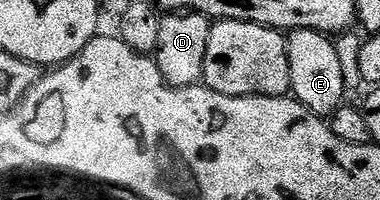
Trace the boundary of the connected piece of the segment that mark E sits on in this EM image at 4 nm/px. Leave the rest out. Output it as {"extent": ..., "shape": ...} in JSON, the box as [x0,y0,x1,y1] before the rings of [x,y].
{"extent":[287,27,347,117],"shape":[[[296,27],[288,32],[287,61],[289,62],[289,89],[292,98],[322,117],[332,116],[346,102],[347,88],[343,81],[343,68],[339,66],[339,49],[336,42],[322,31]]]}

